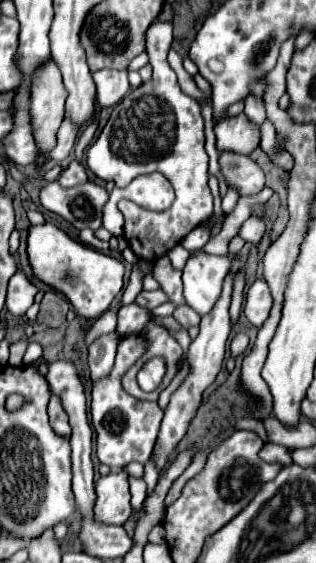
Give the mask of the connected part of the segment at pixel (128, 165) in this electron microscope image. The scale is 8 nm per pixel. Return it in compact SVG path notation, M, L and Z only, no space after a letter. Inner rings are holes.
M153 21L147 29L147 53L149 63L153 65L153 77L143 83L141 87L127 93L115 107L113 113L103 127L99 139L87 151L87 167L103 181L111 181L115 187L127 187L137 175L141 173L163 173L173 189L175 189L175 203L167 211L141 211L133 201L121 201L119 211L125 217L123 237L129 243L131 251L137 259L145 263L155 263L161 259L169 249L173 249L189 231L199 227L213 215L213 195L207 185L207 153L205 153L205 121L201 117L201 107L193 97L187 97L179 83L175 71L167 63L167 53L173 43L173 23L171 21Z

